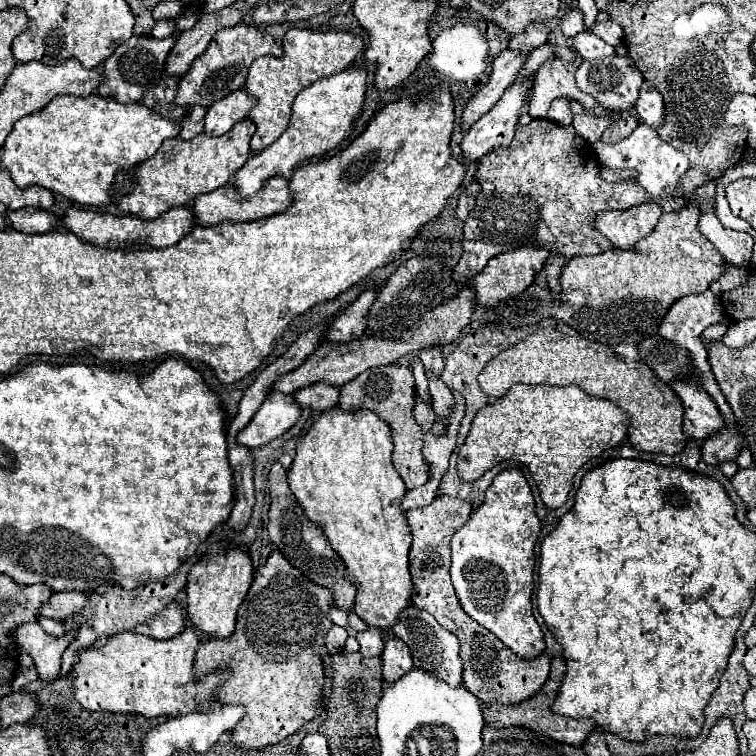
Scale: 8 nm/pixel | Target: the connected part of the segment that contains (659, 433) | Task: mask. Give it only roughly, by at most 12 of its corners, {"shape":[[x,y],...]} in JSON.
{"shape":[[538,329],[478,375],[578,385],[632,417],[636,449],[678,455],[684,405],[644,363]]}

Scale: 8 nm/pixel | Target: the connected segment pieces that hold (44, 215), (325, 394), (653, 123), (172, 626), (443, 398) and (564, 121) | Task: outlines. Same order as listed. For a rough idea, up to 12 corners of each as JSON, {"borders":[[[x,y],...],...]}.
{"borders":[[[42,209],[6,211],[10,227],[48,233],[58,221]],[[314,383],[296,391],[296,403],[314,411],[338,405],[340,389]],[[652,83],[640,87],[638,117],[656,129],[664,121],[664,101]],[[172,601],[134,631],[156,641],[182,633],[182,607]],[[426,373],[434,397],[436,417],[448,421],[452,407],[452,391],[446,383]],[[568,97],[554,99],[548,119],[560,125],[572,125]]]}

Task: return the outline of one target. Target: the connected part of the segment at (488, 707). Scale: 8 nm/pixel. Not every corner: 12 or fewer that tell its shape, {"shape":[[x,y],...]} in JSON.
{"shape":[[552,659],[548,681],[516,705],[482,703],[488,727],[526,727],[548,739],[582,745],[592,719],[550,711],[566,663]]}

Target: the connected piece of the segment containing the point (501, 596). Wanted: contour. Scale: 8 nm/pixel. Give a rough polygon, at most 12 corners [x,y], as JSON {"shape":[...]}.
{"shape":[[512,467],[450,541],[460,607],[522,659],[540,519]]}

